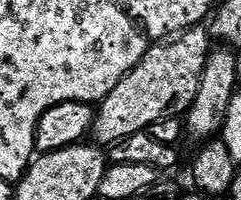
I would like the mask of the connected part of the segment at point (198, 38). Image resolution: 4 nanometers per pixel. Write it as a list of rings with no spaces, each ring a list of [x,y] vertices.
[[[202,27],[187,29],[165,43],[151,44],[134,70],[120,79],[120,83],[116,83],[97,106],[93,140],[99,146],[109,147],[137,133],[147,132],[159,119],[186,114],[192,107],[192,99],[196,99],[200,75],[204,75],[204,63],[211,48],[211,34]]]

